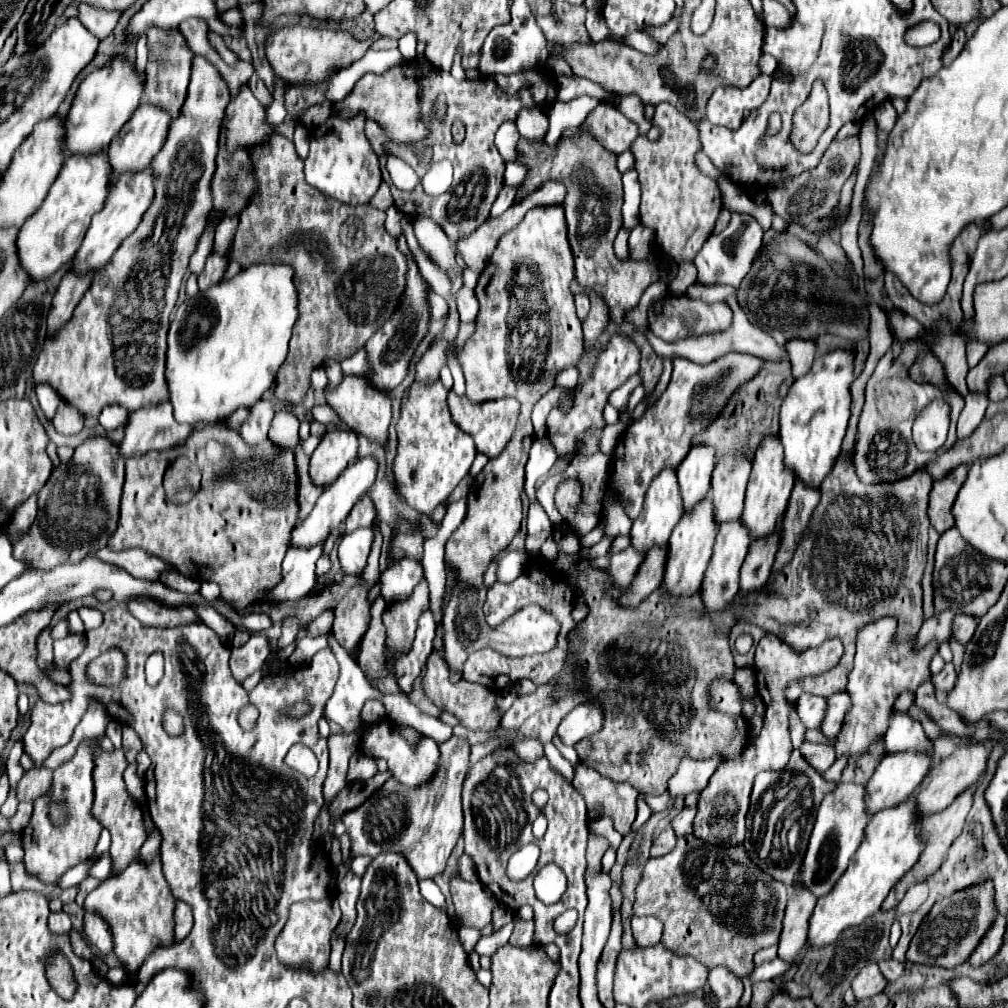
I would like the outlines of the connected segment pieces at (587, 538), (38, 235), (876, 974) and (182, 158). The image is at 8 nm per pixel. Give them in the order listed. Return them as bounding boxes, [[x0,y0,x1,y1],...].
[[578,521,604,547],[18,151,112,281],[852,963,886,1001],[34,55,230,417]]

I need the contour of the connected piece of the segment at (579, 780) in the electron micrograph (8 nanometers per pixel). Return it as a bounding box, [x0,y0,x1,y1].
[572,765,638,835]

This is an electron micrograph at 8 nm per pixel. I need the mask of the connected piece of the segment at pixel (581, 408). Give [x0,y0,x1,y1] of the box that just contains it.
[546,335,640,459]

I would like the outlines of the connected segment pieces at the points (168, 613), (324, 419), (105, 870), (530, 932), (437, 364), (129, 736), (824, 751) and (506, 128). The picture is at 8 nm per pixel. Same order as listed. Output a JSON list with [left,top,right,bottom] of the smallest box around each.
[[128,599,198,627],[314,405,340,425],[88,855,112,881],[510,919,534,947],[416,339,451,383],[122,725,142,763],[800,743,836,773],[496,121,518,163]]

